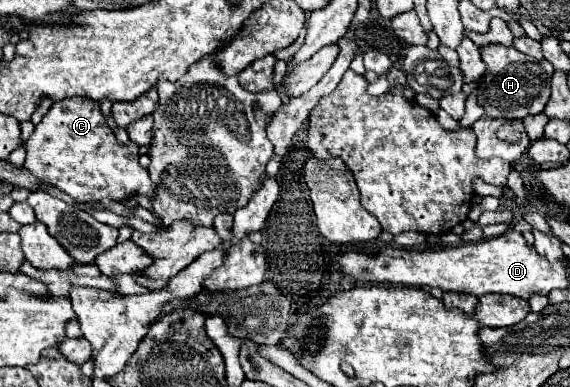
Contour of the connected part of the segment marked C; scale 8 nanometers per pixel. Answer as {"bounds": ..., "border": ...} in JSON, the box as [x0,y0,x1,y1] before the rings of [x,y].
{"bounds":[25,98,155,202],"border":[[[65,98],[55,102],[43,120],[35,126],[31,138],[25,142],[27,160],[25,168],[43,182],[63,190],[79,202],[99,200],[127,200],[135,194],[153,196],[155,184],[149,172],[139,166],[139,146],[133,142],[121,146],[113,130],[103,124],[99,104],[83,98]]]}

